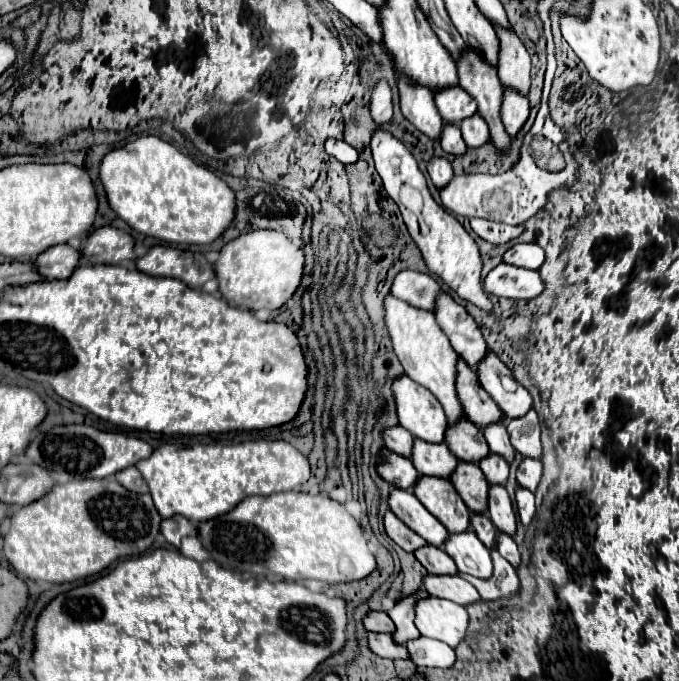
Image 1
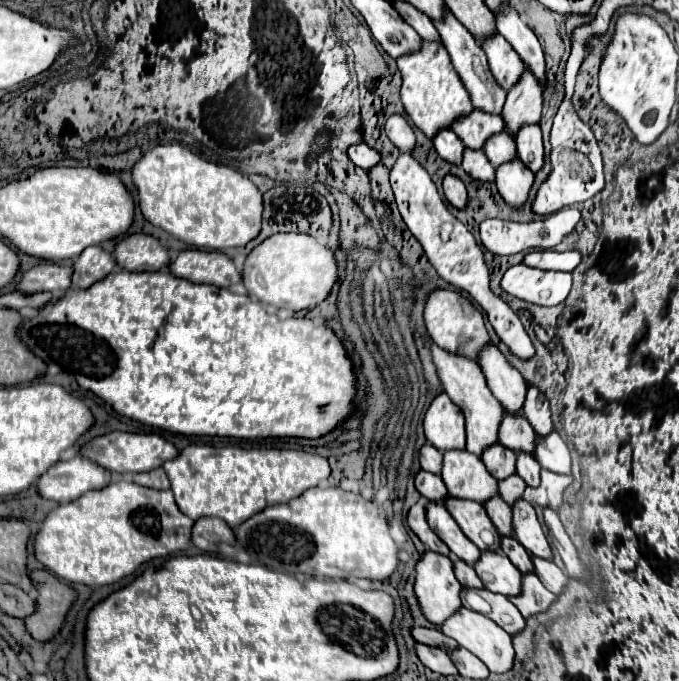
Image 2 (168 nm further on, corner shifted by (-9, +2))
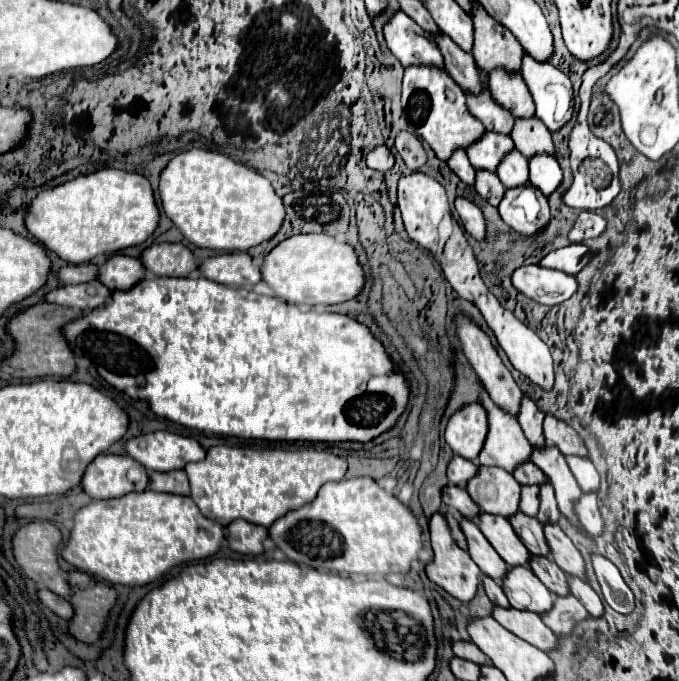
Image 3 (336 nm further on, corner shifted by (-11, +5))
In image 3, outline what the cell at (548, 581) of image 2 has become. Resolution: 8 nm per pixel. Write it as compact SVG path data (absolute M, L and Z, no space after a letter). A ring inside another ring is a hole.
M566 575L566 579L568 579L568 587L570 587L570 593L588 609L588 613L592 613L592 615L602 615L602 611L604 611L604 603L602 603L602 599L598 597L598 593L584 581L584 579L580 579L580 577L576 577L576 575Z

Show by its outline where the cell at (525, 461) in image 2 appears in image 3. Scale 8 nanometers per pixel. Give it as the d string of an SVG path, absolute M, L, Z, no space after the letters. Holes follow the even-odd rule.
M542 483L542 485L540 485L540 511L538 511L536 519L538 519L540 523L544 523L544 521L556 523L556 521L558 521L558 515L560 515L560 511L558 511L558 507L556 507L554 489L552 489L550 483L546 483L546 485Z

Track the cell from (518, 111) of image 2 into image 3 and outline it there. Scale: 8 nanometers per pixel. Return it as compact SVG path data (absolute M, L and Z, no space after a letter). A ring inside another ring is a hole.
M516 117L510 137L520 149L524 157L532 157L534 153L554 153L554 143L546 125L534 117Z

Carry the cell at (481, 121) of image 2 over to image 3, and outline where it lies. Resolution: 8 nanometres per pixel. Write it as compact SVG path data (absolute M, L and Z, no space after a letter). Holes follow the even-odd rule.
M486 131L480 139L476 139L474 143L470 143L466 147L466 153L470 157L470 163L476 169L496 171L500 157L504 157L504 153L508 153L508 149L512 149L512 147L514 145L508 135L496 133L496 131Z

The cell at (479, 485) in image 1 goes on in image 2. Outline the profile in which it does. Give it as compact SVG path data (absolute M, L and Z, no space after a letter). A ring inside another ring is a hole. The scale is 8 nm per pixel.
M496 496L494 500L488 500L484 504L490 520L494 522L494 526L498 528L498 532L502 536L514 536L514 528L512 528L512 508L500 498Z

